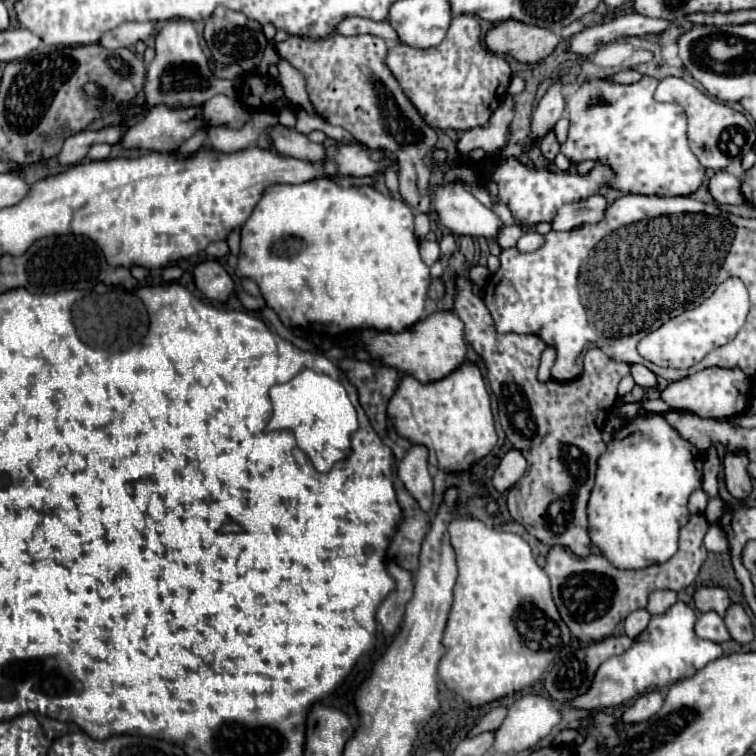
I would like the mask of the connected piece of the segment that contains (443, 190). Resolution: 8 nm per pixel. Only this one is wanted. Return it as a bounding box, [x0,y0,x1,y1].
[432,184,502,238]

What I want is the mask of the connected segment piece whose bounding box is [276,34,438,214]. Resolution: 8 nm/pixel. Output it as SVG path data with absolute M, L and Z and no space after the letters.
M332 34L328 38L302 38L302 36L288 36L284 42L276 44L276 50L282 58L286 58L296 70L306 76L306 90L316 108L316 112L334 126L346 128L358 142L388 150L388 154L396 156L400 164L400 196L402 200L412 206L420 208L420 212L430 212L430 198L428 198L428 184L430 184L430 170L426 168L426 156L436 148L438 136L432 126L424 122L420 112L414 108L410 98L404 94L398 80L392 76L390 68L386 66L388 46L378 36L340 36Z

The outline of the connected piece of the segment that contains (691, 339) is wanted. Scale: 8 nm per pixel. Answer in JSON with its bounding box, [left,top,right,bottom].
[638,278,748,368]

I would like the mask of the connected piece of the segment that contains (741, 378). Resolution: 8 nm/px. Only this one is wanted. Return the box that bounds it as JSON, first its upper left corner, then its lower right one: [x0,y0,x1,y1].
[662,368,752,418]

